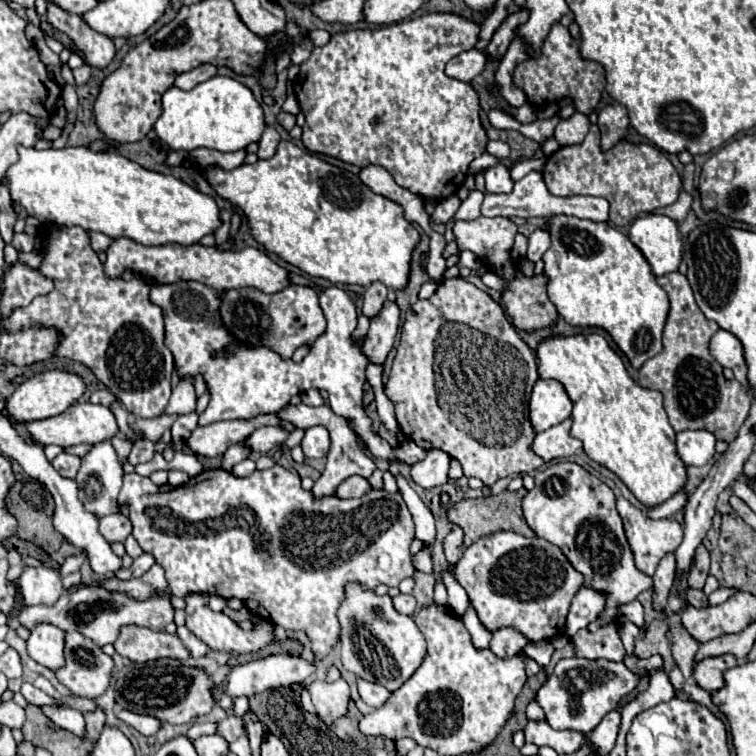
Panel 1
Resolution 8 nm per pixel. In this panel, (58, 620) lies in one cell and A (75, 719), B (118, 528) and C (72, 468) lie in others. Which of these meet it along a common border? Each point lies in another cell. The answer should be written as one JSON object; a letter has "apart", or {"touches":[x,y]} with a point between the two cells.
{"A":"apart","B":"apart","C":"apart"}

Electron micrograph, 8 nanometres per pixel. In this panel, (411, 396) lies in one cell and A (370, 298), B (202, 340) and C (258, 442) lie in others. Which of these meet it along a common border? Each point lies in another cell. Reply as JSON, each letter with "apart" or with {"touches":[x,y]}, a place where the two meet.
{"A":"apart","B":{"touches":[417,444]},"C":"apart"}

